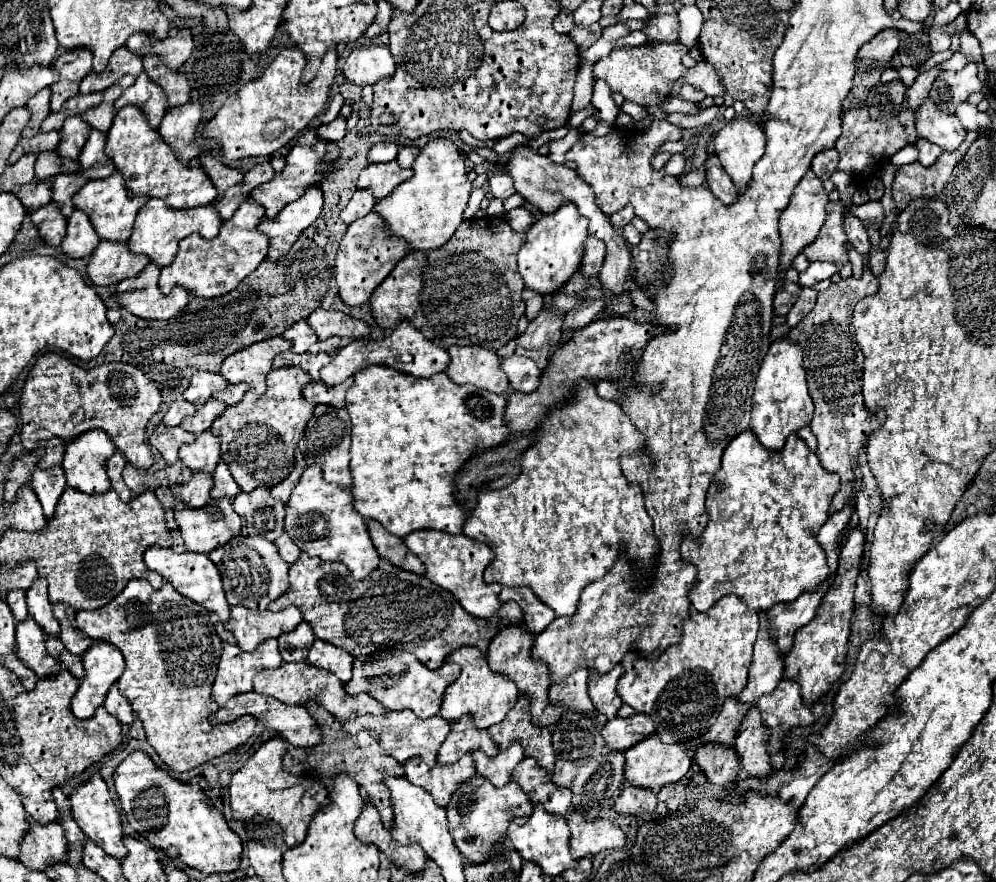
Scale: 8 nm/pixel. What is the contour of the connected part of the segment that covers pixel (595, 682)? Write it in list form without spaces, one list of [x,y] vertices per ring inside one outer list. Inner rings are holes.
[[[615,666],[611,672],[607,672],[607,676],[595,676],[595,672],[589,672],[589,696],[597,712],[605,714],[609,720],[617,716],[617,710],[623,704],[615,692],[621,674],[623,666]]]

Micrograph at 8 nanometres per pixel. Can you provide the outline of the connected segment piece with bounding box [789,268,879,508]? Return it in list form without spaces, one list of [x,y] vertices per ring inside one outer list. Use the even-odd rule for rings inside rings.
[[[865,268],[863,278],[859,278],[859,280],[851,276],[851,278],[837,282],[837,284],[831,284],[827,290],[819,292],[815,308],[797,324],[795,330],[789,332],[789,340],[803,348],[803,366],[807,370],[809,394],[811,394],[813,404],[815,404],[815,414],[813,414],[813,420],[809,426],[811,426],[817,442],[819,442],[817,456],[819,456],[821,466],[825,470],[831,470],[831,472],[841,476],[841,492],[837,496],[839,496],[839,506],[843,506],[843,508],[847,506],[847,502],[855,500],[859,490],[863,490],[863,482],[861,482],[861,476],[857,472],[857,468],[859,468],[857,456],[865,448],[869,436],[879,426],[879,416],[875,420],[873,414],[867,412],[867,408],[863,404],[863,394],[861,394],[861,388],[863,388],[863,352],[855,340],[855,330],[851,326],[851,316],[853,316],[855,304],[861,298],[875,294],[877,290],[879,290],[879,280],[877,280],[877,276],[871,274],[869,268]]]

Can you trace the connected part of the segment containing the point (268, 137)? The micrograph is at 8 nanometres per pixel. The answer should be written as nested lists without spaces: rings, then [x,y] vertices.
[[[299,48],[283,50],[261,78],[245,84],[239,92],[227,98],[227,102],[203,128],[203,136],[217,142],[219,152],[221,156],[225,156],[225,160],[269,156],[277,152],[299,132],[303,132],[327,104],[329,90],[335,78],[335,62],[337,54],[335,48],[331,48],[323,58],[323,66],[319,68],[317,76],[303,86],[299,82],[305,68],[303,52]]]

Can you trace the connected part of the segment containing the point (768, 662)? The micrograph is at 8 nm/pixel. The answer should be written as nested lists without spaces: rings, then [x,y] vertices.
[[[759,614],[761,628],[755,642],[755,656],[749,668],[749,684],[737,696],[743,704],[755,704],[763,694],[771,694],[783,678],[783,658],[775,648],[775,640],[767,634],[767,614]]]

